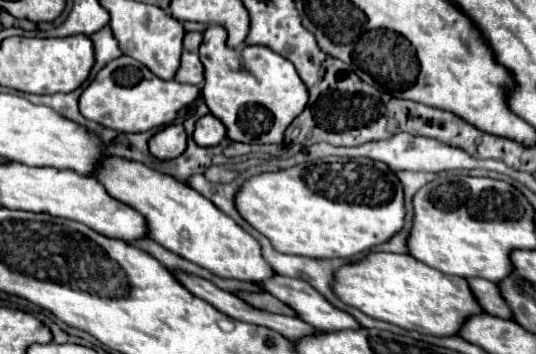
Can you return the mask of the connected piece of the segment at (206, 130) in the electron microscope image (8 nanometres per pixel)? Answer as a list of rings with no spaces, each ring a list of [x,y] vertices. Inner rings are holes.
[[[207,113],[207,115],[203,115],[203,117],[197,119],[195,131],[193,131],[193,139],[201,147],[219,145],[225,139],[225,125],[217,117],[213,117],[211,113]]]

